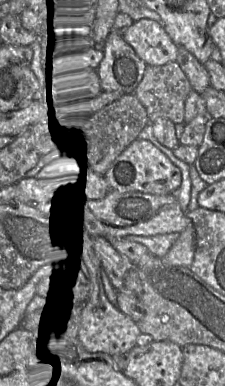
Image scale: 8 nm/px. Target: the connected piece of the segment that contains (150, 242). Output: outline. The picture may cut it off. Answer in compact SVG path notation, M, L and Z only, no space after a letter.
M190 223L182 232L153 236L128 235L123 239L144 245L149 253L172 266L191 266L195 253L195 229Z

